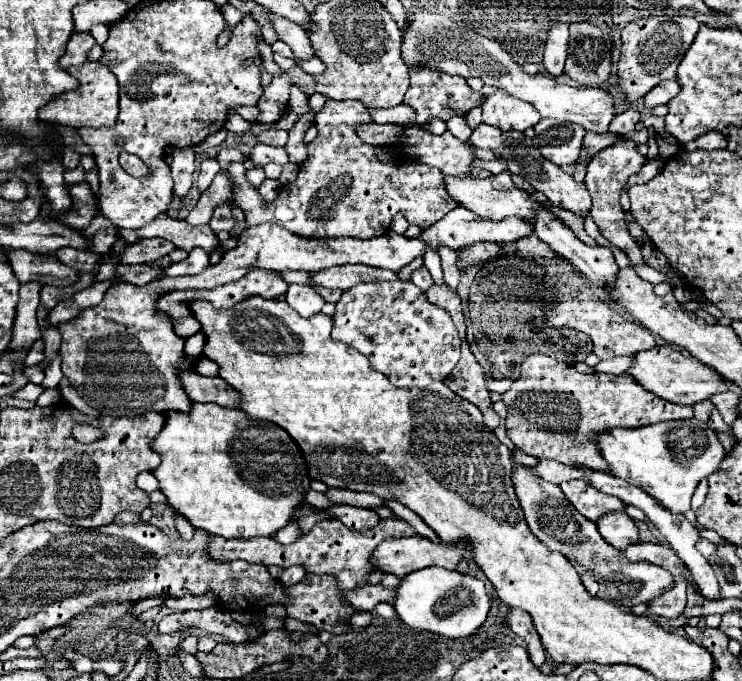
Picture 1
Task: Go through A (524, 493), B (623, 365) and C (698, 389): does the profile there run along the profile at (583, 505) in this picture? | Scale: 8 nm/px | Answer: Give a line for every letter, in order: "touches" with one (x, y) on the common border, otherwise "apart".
A: touches (575, 507)
B: apart
C: apart

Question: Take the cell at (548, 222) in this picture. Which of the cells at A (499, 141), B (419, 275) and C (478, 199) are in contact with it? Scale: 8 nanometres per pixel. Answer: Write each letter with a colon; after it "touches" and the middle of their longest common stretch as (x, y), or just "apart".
A: touches (543, 194)
B: apart
C: touches (539, 210)

